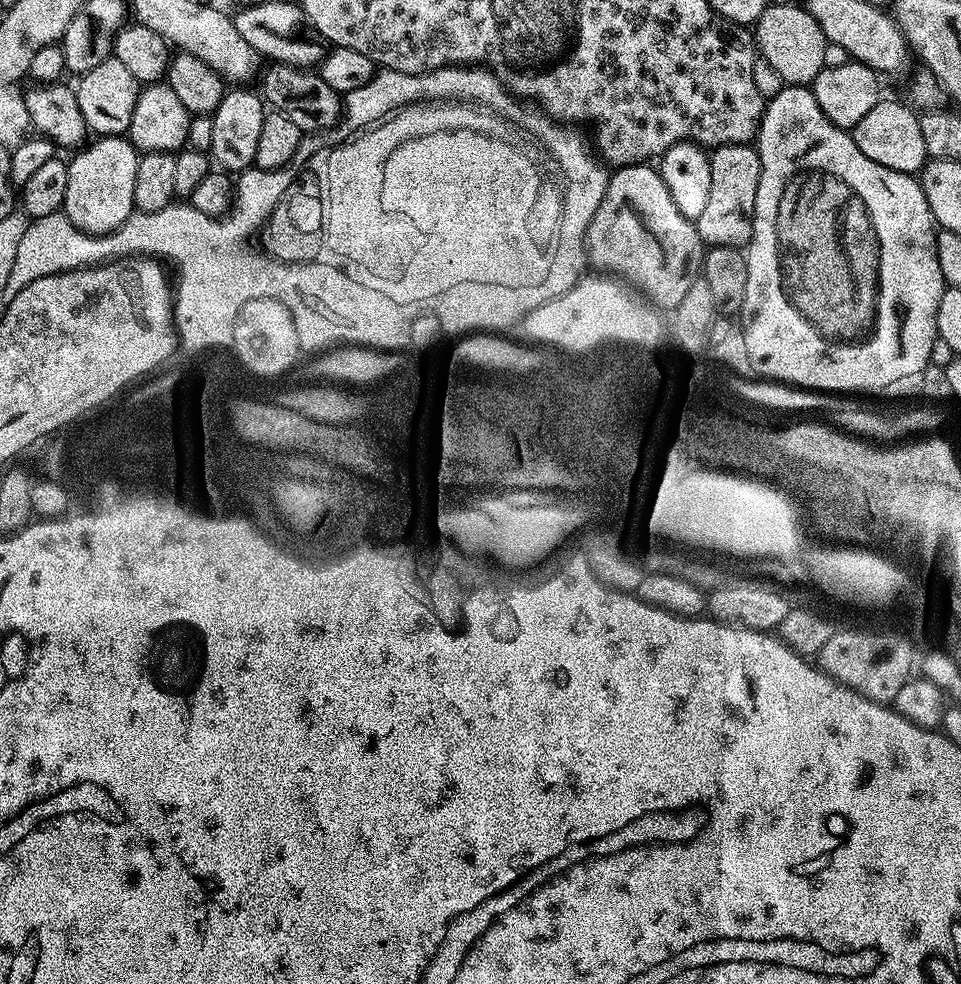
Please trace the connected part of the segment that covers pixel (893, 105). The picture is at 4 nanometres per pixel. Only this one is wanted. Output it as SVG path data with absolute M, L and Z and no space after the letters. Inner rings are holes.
M881 98L874 106L874 110L870 110L870 114L866 114L866 118L862 118L862 122L858 122L855 128L851 129L851 134L858 150L862 150L862 154L866 154L866 158L878 162L878 166L916 174L928 163L930 157L926 138L922 138L920 116L907 103L905 104Z

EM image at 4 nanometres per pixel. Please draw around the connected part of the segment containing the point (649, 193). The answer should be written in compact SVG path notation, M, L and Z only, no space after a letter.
M648 162L625 164L609 175L606 194L602 194L598 214L594 214L594 222L588 227L586 247L588 259L600 267L597 269L631 282L637 289L647 293L657 305L665 304L668 310L674 310L682 298L686 298L686 290L690 290L690 286L701 275L706 245L695 223L687 220L682 210L675 205L659 171L650 165Z

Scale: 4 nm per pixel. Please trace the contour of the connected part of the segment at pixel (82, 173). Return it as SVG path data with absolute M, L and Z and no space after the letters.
M127 135L93 139L73 156L76 157L67 161L66 198L62 211L78 230L92 236L105 236L125 224L136 208L134 174L138 174L140 156Z

